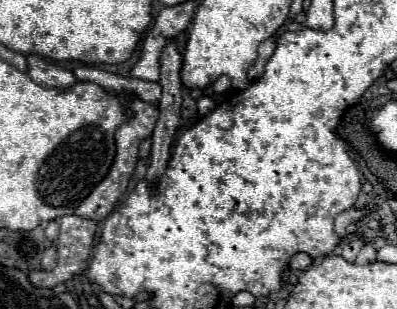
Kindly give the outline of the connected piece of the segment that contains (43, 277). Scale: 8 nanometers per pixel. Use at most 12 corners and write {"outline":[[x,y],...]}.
{"outline":[[63,216],[59,265],[29,272],[33,286],[52,289],[87,264],[97,224]]}

